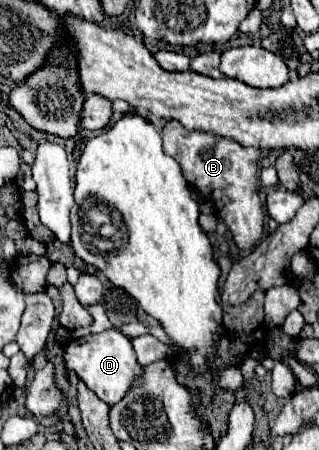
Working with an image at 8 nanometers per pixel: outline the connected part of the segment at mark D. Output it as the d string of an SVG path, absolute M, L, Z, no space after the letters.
M116 328L106 330L102 334L88 334L78 340L68 342L64 358L66 358L66 368L76 372L78 378L90 390L96 390L96 396L110 406L120 402L144 372L142 364L136 360L136 352L134 352L130 340L126 336L122 336Z

